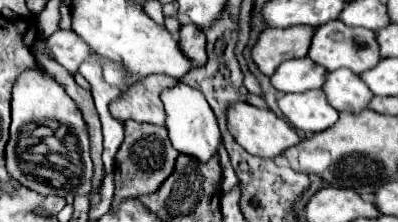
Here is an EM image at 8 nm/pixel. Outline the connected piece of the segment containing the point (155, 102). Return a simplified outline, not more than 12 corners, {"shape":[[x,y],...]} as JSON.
{"shape":[[145,76],[109,112],[119,122],[137,120],[165,126],[161,92],[177,80]]}

